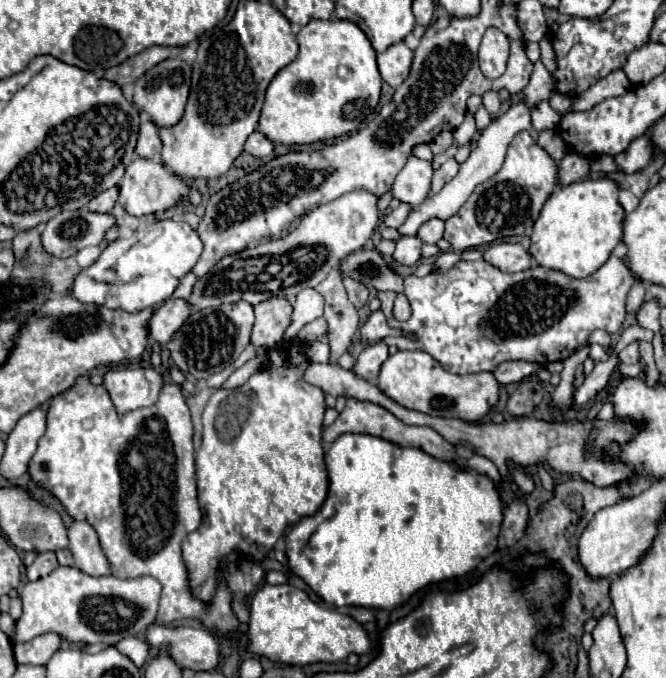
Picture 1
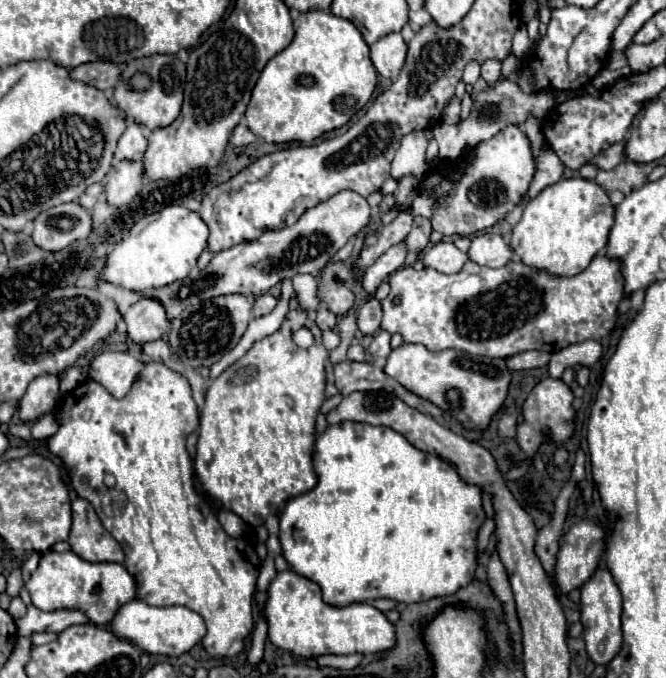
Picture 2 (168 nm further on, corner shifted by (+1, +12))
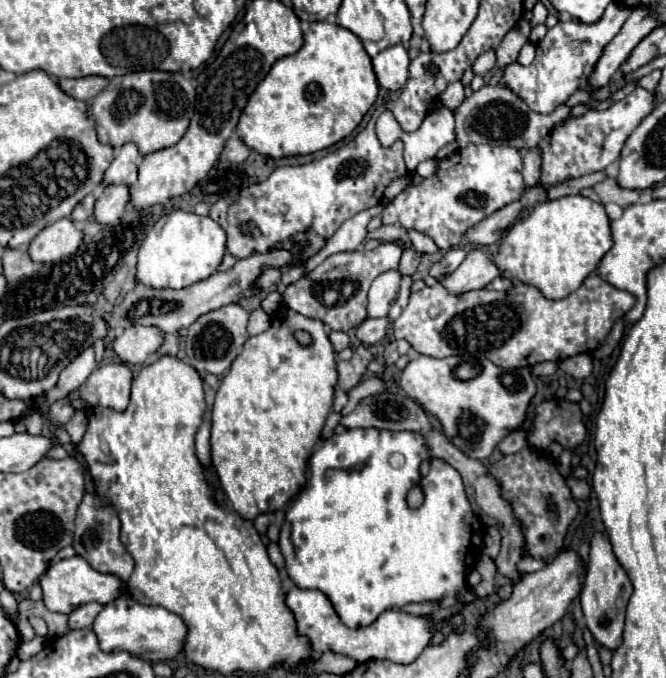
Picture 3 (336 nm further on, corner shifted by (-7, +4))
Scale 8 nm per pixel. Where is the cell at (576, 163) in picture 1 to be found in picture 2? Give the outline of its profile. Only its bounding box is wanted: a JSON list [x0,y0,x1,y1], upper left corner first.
[525,146,565,200]

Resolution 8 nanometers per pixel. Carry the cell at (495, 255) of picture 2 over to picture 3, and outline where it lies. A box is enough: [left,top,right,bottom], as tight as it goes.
[439,250,501,296]

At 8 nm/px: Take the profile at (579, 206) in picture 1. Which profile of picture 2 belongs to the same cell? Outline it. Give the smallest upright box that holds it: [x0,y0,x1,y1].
[511,178,615,276]

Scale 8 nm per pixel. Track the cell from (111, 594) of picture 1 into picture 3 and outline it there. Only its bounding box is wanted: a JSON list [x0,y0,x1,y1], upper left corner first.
[41,556,121,614]

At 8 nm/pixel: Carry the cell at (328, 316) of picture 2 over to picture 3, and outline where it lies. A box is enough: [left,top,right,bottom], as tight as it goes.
[329,332,349,352]

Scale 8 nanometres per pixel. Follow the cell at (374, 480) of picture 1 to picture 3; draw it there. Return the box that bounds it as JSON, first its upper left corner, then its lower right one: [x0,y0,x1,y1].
[279,429,479,628]

